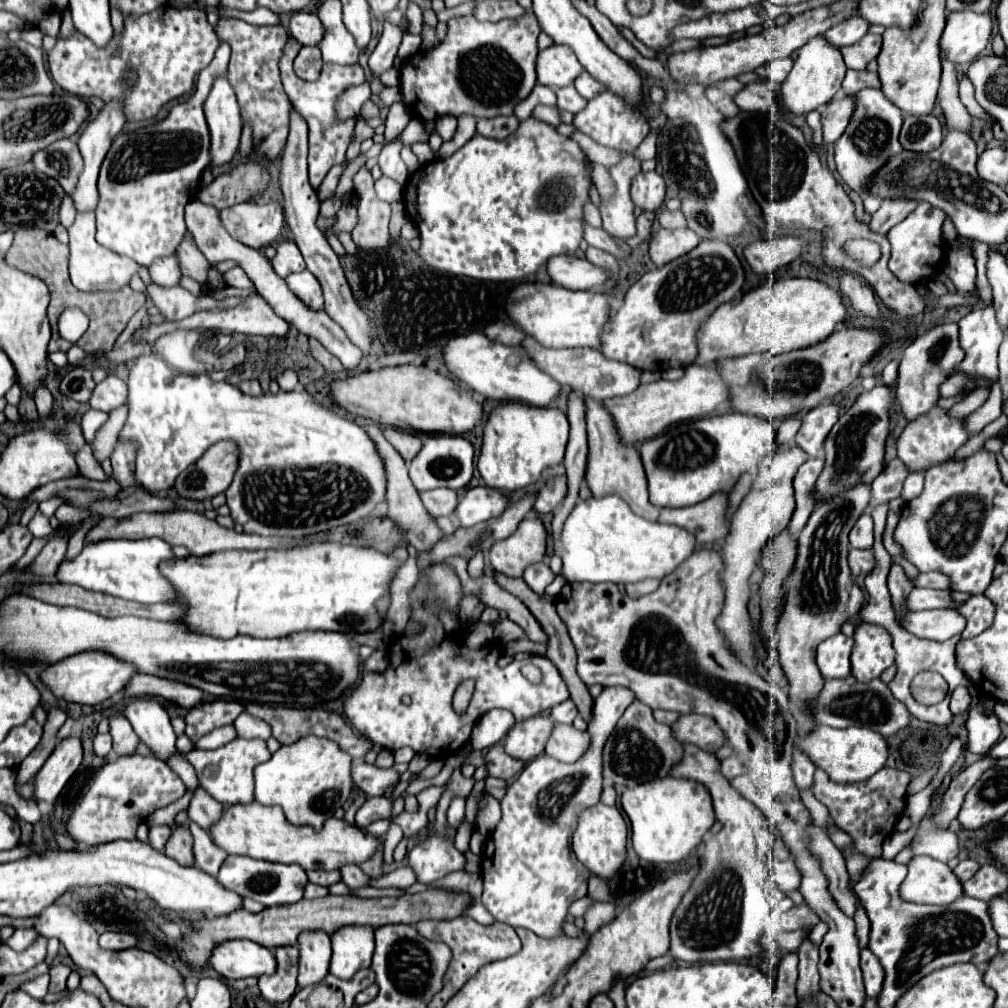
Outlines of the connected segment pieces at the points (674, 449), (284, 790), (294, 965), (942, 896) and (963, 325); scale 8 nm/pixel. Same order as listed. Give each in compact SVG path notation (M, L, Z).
M719 407L717 413L701 419L685 419L683 423L667 427L661 435L647 439L639 453L649 481L649 501L655 507L689 507L699 501L709 499L715 493L731 493L735 483L751 467L757 467L765 455L775 453L775 427L769 419L745 415L725 407Z
M303 737L299 743L283 745L273 757L255 767L255 801L261 805L279 805L291 825L323 827L333 813L345 805L353 789L351 757L339 751L335 743L319 737Z
M277 947L273 949L277 957L277 973L259 977L259 991L269 1003L289 1001L297 991L299 949L297 947Z
M915 855L907 863L907 877L901 883L901 895L913 903L947 905L963 895L961 883L955 873L941 861Z
M993 305L965 315L965 321L959 321L959 343L965 351L965 359L959 363L957 371L995 381L999 377L997 349L1001 341L1003 331Z

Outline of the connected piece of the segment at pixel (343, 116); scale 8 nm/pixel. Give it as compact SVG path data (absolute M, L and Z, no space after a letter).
M365 81L361 85L353 85L353 87L347 87L339 99L337 99L337 121L347 121L347 119L357 119L359 113L361 113L361 105L369 99L371 95L371 83Z

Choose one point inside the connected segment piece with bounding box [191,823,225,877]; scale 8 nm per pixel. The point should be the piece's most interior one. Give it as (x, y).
(208, 858)

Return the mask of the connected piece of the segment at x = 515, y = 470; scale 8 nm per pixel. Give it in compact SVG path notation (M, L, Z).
M523 403L499 405L483 433L483 447L477 469L487 487L501 493L515 493L539 481L543 469L561 463L569 439L567 415L555 407L531 407Z

